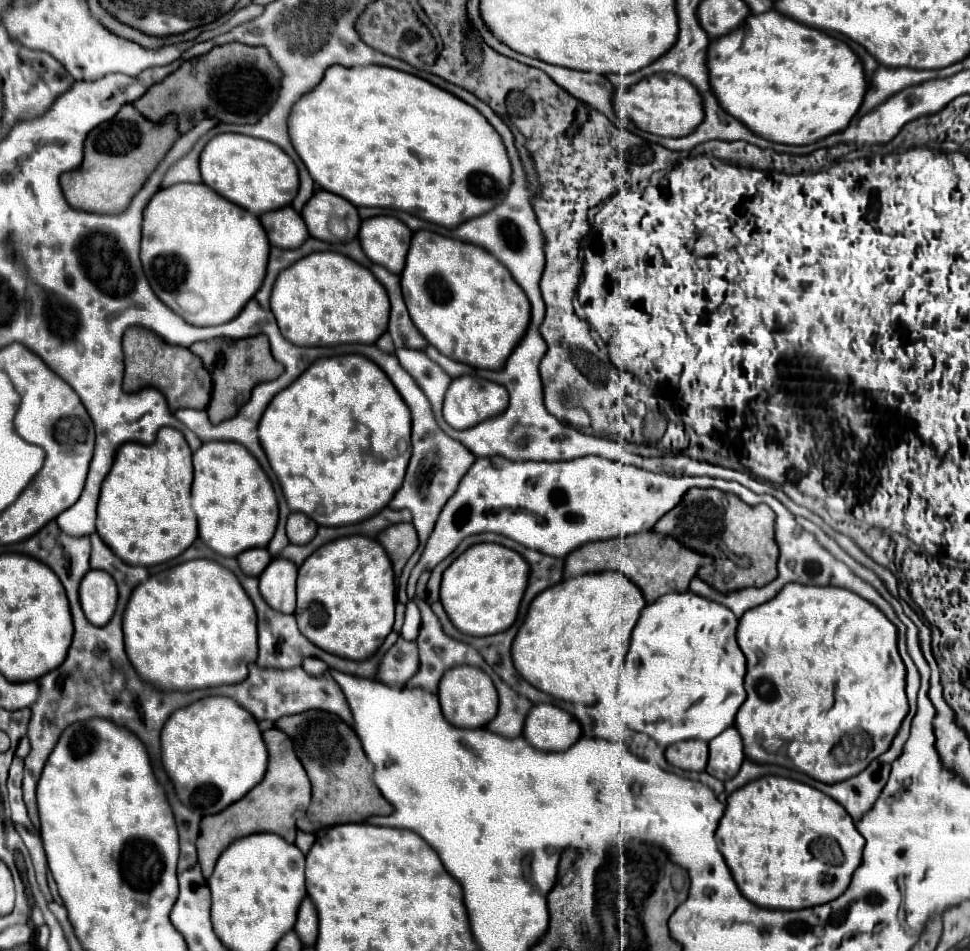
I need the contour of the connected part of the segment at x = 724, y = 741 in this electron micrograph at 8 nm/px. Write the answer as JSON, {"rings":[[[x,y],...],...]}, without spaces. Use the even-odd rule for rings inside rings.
{"rings":[[[729,727],[709,741],[707,773],[721,781],[727,781],[737,775],[743,759],[745,753],[743,753],[741,735],[735,727]]]}

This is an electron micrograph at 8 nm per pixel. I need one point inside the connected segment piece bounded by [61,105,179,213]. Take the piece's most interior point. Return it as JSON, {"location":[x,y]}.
{"location":[120,154]}

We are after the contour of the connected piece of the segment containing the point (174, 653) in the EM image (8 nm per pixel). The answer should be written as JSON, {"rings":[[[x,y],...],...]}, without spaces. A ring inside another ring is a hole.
{"rings":[[[193,559],[175,565],[165,573],[151,575],[145,583],[135,587],[127,611],[123,613],[123,633],[127,655],[139,675],[155,683],[155,687],[171,691],[241,683],[249,673],[249,663],[257,659],[257,613],[253,601],[229,569],[209,559]]]}

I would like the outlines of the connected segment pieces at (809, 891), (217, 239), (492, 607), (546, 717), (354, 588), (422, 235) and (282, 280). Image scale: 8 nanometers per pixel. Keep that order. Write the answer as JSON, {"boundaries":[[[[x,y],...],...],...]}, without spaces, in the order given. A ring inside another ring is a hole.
{"boundaries":[[[[765,775],[765,777],[759,777],[755,781],[749,781],[747,785],[743,785],[741,789],[733,791],[729,797],[727,797],[727,807],[725,807],[725,815],[721,817],[719,825],[717,825],[717,831],[715,831],[715,837],[719,841],[719,851],[721,855],[725,857],[725,863],[729,865],[731,873],[733,873],[733,879],[739,887],[739,891],[755,905],[759,907],[767,907],[767,909],[807,909],[807,907],[815,907],[815,905],[823,905],[823,903],[829,903],[833,901],[835,897],[839,897],[847,885],[851,883],[851,875],[853,871],[859,867],[861,863],[861,851],[865,847],[865,839],[863,835],[857,831],[851,815],[835,801],[831,799],[829,795],[817,791],[815,787],[807,785],[807,783],[801,783],[801,781],[795,781],[795,779],[787,779],[787,777],[777,777],[777,775]]],[[[177,183],[171,187],[159,189],[143,211],[141,233],[143,233],[141,263],[151,289],[167,307],[171,307],[177,315],[181,315],[185,321],[197,327],[221,325],[235,319],[235,315],[239,315],[239,311],[245,307],[245,303],[257,293],[257,289],[263,283],[271,245],[259,219],[249,211],[235,207],[231,201],[223,199],[219,193],[211,191],[211,187],[203,183]],[[167,257],[177,257],[177,261],[183,263],[185,271],[181,279],[177,277],[177,273],[173,275],[173,279],[171,275],[165,273],[163,265]]],[[[477,543],[445,569],[441,603],[459,631],[507,631],[517,619],[527,579],[529,565],[517,551],[497,543]]],[[[541,703],[533,705],[531,715],[527,715],[523,737],[535,749],[565,751],[581,737],[581,725],[571,713],[551,703]]],[[[351,535],[319,547],[299,567],[295,615],[299,631],[303,631],[303,635],[307,635],[307,639],[311,639],[317,647],[355,661],[371,657],[391,633],[395,619],[395,573],[383,545],[365,535]]],[[[425,229],[413,233],[401,289],[423,337],[453,361],[477,369],[501,369],[531,319],[527,295],[489,251]]],[[[321,251],[283,269],[273,285],[271,311],[281,335],[299,347],[327,347],[341,343],[375,343],[387,331],[387,291],[353,259]]]]}

